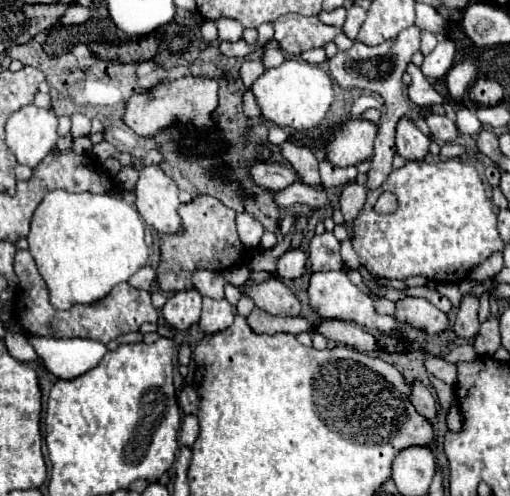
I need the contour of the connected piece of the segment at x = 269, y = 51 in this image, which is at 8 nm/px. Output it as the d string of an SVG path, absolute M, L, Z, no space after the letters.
M271 41L265 49L263 49L263 65L281 65L285 61L283 51L279 49L279 45L275 41Z

